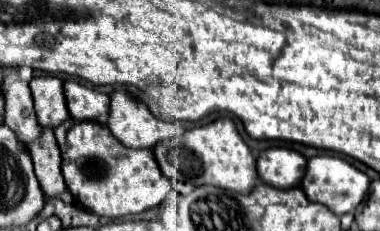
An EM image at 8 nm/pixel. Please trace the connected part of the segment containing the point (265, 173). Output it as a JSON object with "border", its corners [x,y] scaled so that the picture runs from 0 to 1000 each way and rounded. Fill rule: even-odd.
{"border":[[[705,641],[689,649],[674,701],[674,736],[689,788],[726,805],[726,814],[774,814],[789,797],[805,684],[779,649],[758,641]]]}

